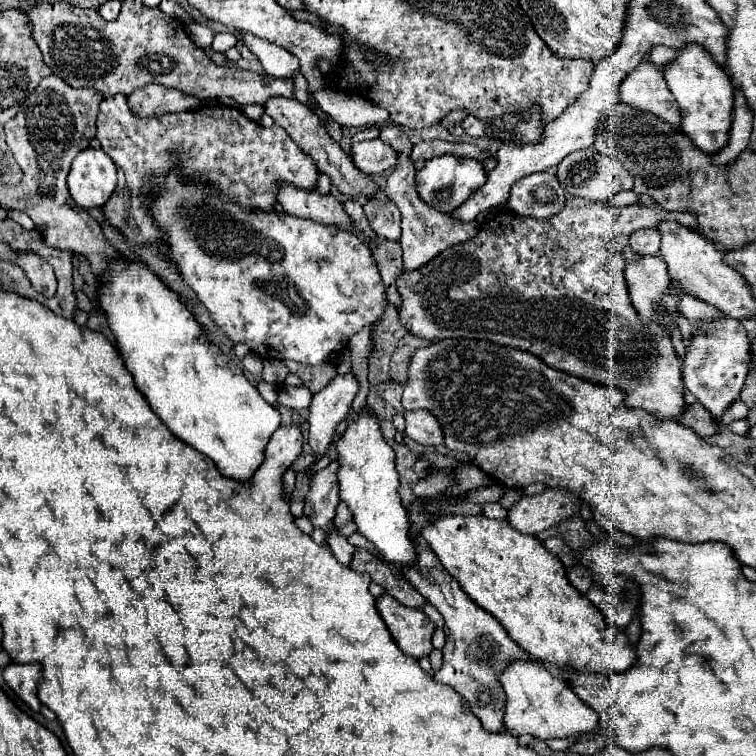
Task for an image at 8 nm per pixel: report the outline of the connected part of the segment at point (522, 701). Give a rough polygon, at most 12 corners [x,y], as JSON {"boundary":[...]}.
{"boundary":[[541,662],[499,676],[505,728],[577,738],[597,714]]}

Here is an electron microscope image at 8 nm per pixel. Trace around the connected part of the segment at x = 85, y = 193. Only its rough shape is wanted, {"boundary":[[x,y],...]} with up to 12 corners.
{"boundary":[[87,148],[67,182],[77,206],[101,208],[117,188],[117,166]]}

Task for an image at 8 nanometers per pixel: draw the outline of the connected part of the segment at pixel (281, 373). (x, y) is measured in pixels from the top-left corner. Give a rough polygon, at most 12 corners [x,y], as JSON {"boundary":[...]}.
{"boundary":[[267,360],[263,380],[281,386],[289,368],[281,360]]}

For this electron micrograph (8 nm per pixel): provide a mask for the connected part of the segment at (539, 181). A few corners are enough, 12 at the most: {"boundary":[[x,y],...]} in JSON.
{"boundary":[[551,172],[529,174],[511,188],[509,208],[549,220],[565,204]]}

